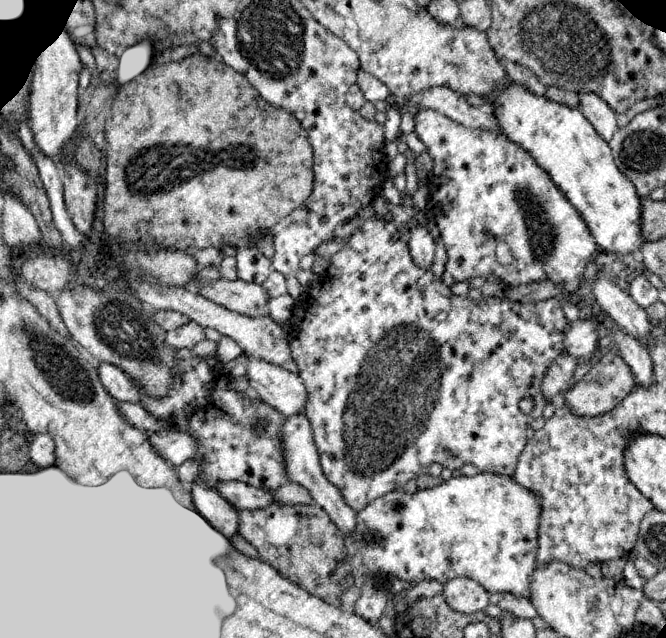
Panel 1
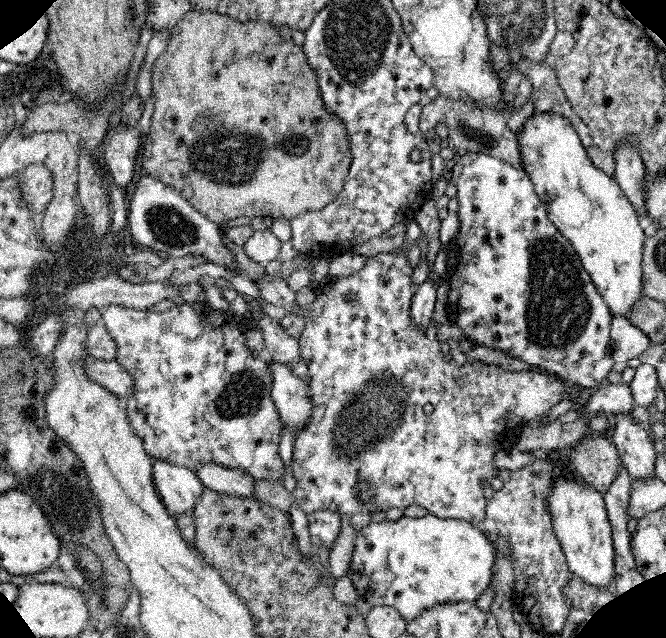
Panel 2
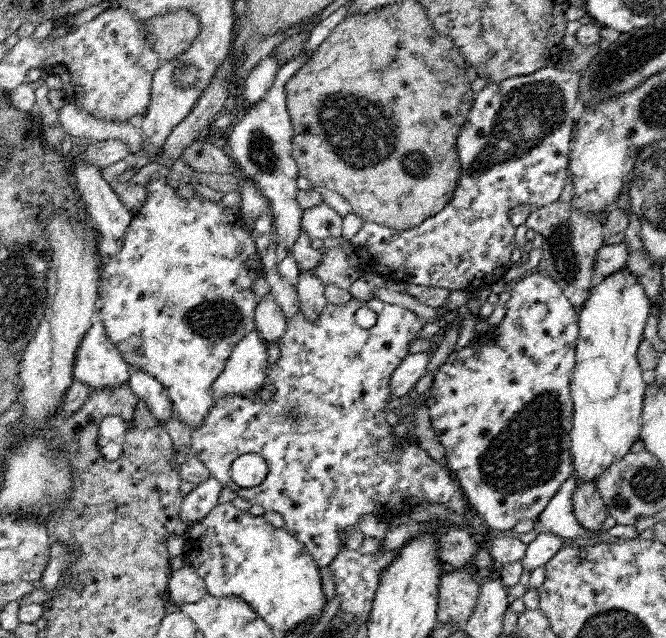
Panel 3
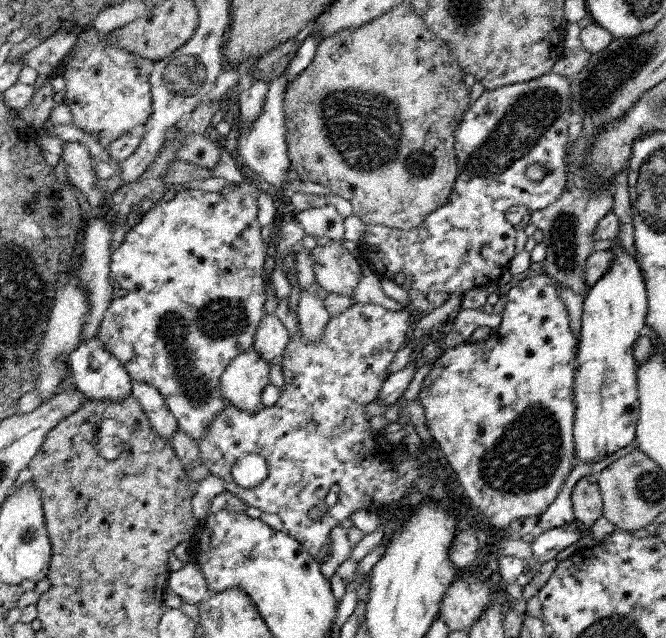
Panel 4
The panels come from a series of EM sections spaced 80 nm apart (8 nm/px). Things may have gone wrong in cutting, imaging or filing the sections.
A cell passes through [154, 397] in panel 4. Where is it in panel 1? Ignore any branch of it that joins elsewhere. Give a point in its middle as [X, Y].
[242, 496]

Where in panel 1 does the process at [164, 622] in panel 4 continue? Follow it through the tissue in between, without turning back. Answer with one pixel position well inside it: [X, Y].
[519, 635]

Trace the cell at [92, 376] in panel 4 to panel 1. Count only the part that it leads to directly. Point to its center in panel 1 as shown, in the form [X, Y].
[224, 517]

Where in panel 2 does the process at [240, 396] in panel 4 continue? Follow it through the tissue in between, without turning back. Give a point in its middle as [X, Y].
[292, 396]

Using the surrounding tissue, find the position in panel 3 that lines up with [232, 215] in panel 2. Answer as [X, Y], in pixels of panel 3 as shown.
[321, 180]

